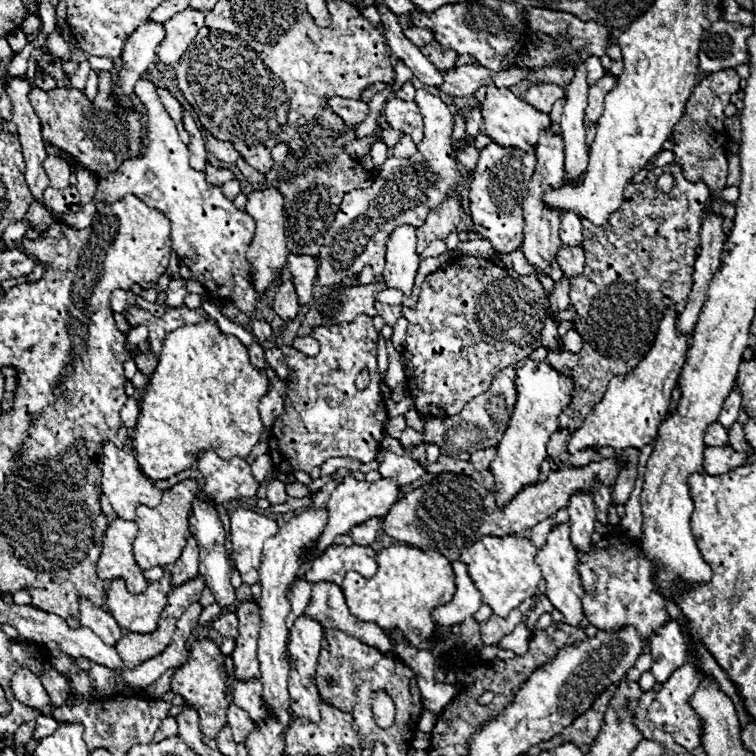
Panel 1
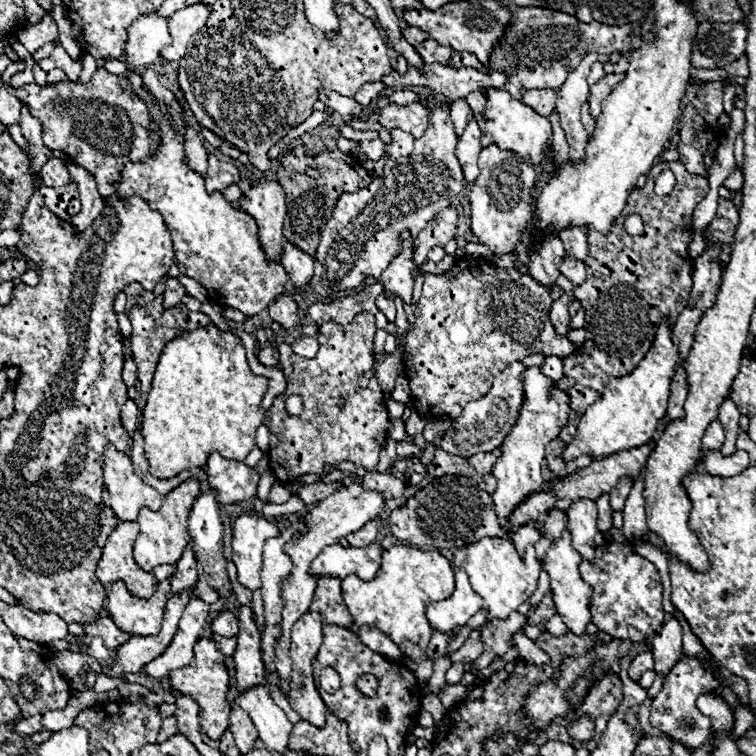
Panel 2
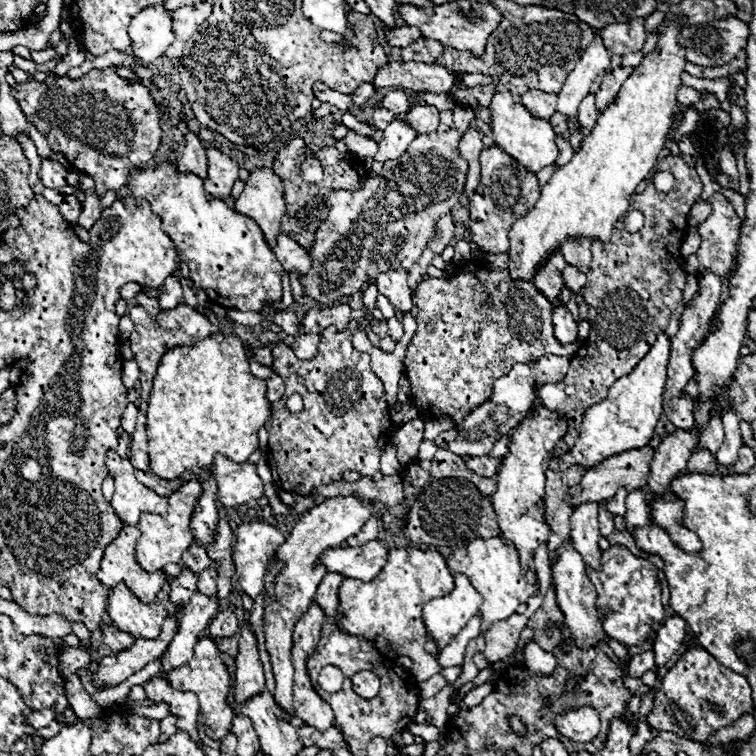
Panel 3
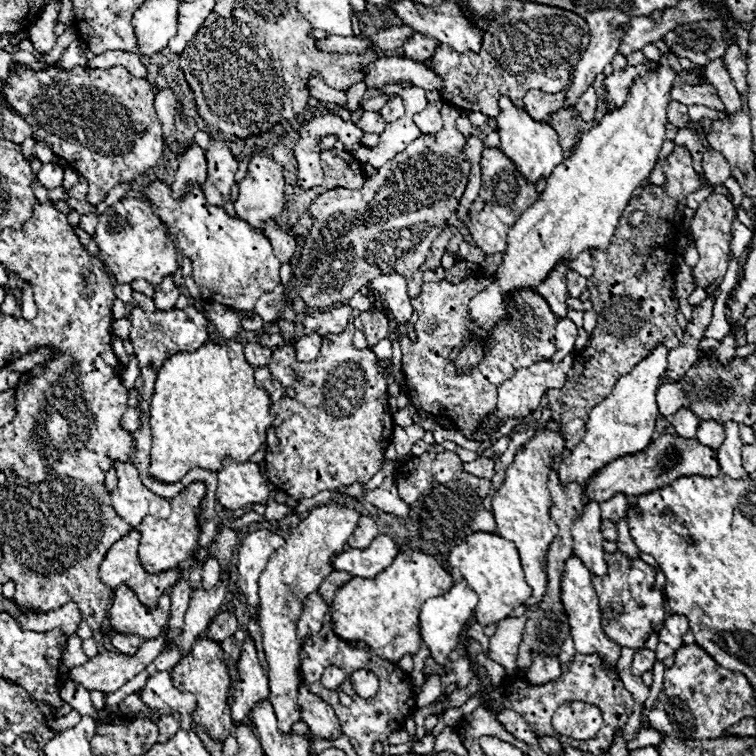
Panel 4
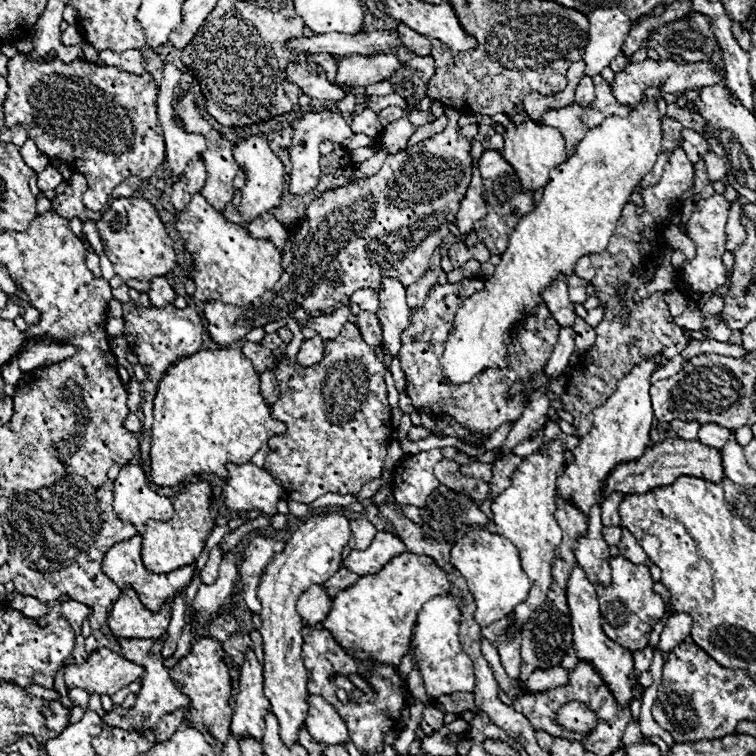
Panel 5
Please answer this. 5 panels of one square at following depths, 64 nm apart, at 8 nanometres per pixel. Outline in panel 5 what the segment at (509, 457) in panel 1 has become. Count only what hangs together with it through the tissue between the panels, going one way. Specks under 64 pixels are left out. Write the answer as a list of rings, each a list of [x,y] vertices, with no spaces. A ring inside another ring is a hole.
[[[554,440],[546,446],[544,454],[534,452],[526,456],[526,460],[514,472],[512,484],[492,502],[494,532],[514,542],[520,554],[520,566],[524,568],[524,574],[532,582],[526,602],[514,608],[512,624],[516,624],[518,630],[522,630],[524,622],[530,620],[530,614],[546,602],[546,594],[552,586],[552,560],[554,552],[562,544],[562,530],[554,518],[554,512],[556,512],[556,478],[562,476],[566,468],[564,450],[566,448],[562,446],[562,442]]]

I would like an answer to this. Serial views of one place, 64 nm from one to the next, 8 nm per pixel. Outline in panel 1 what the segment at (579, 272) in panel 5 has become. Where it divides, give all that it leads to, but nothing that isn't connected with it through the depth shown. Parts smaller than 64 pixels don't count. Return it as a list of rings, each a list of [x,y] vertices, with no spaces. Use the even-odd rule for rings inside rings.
[[[564,212],[560,216],[560,240],[566,246],[582,246],[582,224],[580,218],[572,212]]]

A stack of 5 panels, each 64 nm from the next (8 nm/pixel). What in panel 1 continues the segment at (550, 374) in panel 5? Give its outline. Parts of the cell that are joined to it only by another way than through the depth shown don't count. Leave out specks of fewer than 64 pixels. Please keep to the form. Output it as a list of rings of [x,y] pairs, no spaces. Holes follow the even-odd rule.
[[[564,276],[562,282],[556,282],[554,294],[550,294],[552,314],[558,314],[558,312],[562,312],[562,310],[568,308],[568,304],[570,304],[570,294],[568,294],[568,290],[570,290],[570,284],[568,284],[568,278]]]

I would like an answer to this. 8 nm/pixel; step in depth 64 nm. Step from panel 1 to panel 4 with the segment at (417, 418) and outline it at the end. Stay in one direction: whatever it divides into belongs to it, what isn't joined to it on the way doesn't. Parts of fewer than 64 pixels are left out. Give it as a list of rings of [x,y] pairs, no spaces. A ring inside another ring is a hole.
[[[412,424],[410,428],[400,428],[394,426],[394,434],[392,434],[392,442],[396,446],[396,452],[400,456],[400,460],[406,460],[412,456],[412,444],[416,440],[420,440],[424,436],[424,428],[418,424]]]

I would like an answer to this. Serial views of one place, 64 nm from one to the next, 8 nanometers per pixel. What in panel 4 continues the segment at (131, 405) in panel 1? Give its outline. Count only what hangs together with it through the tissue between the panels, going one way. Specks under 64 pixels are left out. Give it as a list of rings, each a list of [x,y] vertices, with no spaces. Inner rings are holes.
[[[130,406],[130,408],[126,410],[126,414],[122,416],[122,428],[128,430],[130,434],[136,432],[136,430],[140,428],[140,420],[138,420],[138,412],[136,412],[136,408]]]

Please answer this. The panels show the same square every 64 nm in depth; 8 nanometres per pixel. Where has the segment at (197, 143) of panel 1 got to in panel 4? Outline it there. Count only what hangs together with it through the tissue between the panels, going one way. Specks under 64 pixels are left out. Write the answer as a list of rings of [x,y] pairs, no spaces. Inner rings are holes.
[[[192,146],[184,158],[180,160],[180,166],[178,166],[178,172],[174,176],[174,184],[172,184],[172,190],[174,190],[174,198],[182,196],[184,190],[186,190],[186,184],[198,184],[202,186],[202,182],[206,182],[206,156],[204,156],[204,150],[198,148],[198,146]]]

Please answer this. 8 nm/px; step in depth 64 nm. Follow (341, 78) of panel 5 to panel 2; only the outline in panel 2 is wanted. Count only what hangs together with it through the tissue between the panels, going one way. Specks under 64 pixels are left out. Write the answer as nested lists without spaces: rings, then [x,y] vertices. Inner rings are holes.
[[[408,64],[408,72],[404,76],[392,70],[386,78],[380,78],[380,82],[388,88],[424,86],[444,94],[450,100],[458,100],[480,88],[500,88],[504,84],[504,74],[482,74],[474,68],[450,68],[444,64],[426,64],[420,72]]]

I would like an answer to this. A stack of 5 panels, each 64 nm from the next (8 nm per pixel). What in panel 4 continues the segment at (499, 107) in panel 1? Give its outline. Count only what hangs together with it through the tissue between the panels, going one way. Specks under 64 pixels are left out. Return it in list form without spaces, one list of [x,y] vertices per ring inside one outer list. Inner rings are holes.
[[[500,96],[500,114],[496,116],[498,122],[498,134],[500,134],[500,150],[514,162],[516,170],[528,180],[538,184],[540,178],[550,176],[552,168],[558,166],[564,160],[560,142],[558,142],[558,134],[552,126],[548,126],[546,122],[536,122],[528,116],[526,110],[516,108],[510,98]]]

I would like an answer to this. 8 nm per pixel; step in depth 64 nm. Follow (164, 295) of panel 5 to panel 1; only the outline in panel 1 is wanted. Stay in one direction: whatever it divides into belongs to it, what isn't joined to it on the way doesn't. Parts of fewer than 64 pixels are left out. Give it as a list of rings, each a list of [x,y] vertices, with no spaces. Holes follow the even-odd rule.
[[[170,280],[168,290],[166,290],[166,306],[182,306],[184,304],[184,296],[188,294],[184,280]]]

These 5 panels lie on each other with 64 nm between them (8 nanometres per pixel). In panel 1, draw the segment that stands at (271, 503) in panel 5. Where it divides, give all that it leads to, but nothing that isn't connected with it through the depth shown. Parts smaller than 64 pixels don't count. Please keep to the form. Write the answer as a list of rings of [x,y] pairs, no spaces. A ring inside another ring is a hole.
[[[204,452],[194,462],[194,468],[198,468],[206,480],[202,492],[218,504],[256,496],[258,480],[252,476],[250,464],[242,458],[222,460],[216,452]]]

